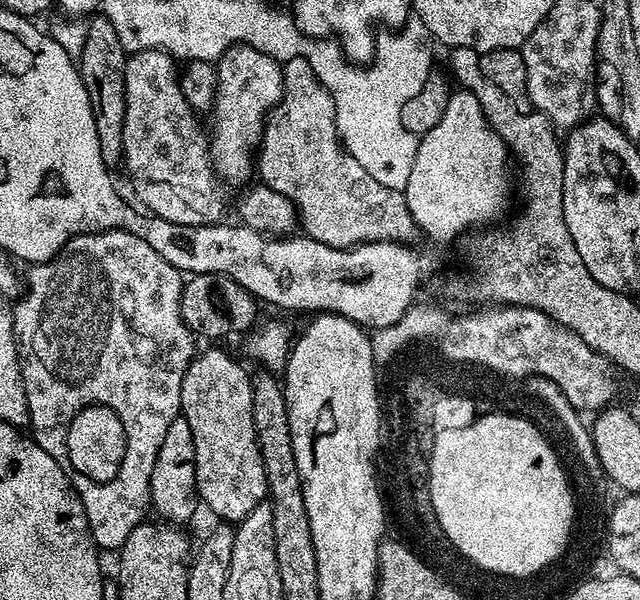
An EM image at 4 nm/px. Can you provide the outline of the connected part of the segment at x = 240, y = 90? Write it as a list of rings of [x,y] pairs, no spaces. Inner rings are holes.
[[[236,43],[217,61],[215,133],[209,136],[209,163],[216,177],[227,184],[243,184],[253,176],[253,157],[263,139],[263,129],[283,99],[283,64],[264,52],[263,58],[257,58],[259,62],[247,62],[249,49],[249,44]]]

